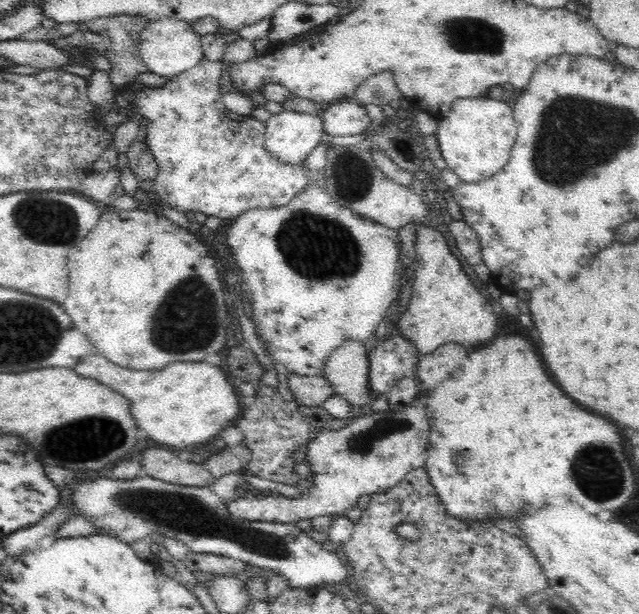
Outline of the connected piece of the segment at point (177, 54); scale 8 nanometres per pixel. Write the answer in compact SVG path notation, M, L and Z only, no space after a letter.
M160 17L157 21L150 22L140 33L139 50L148 72L168 78L192 69L205 58L201 46L201 36L194 33L192 25L186 21L172 17Z

